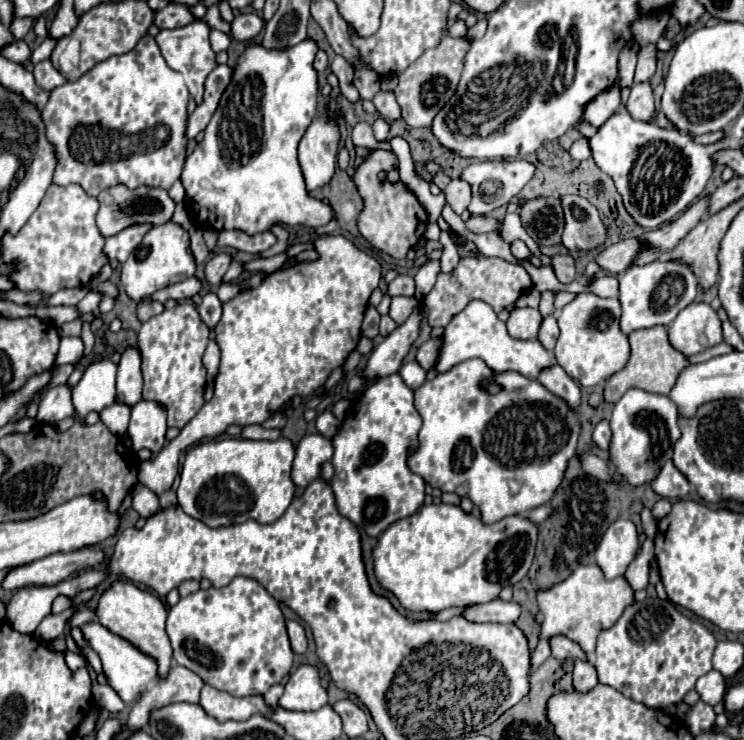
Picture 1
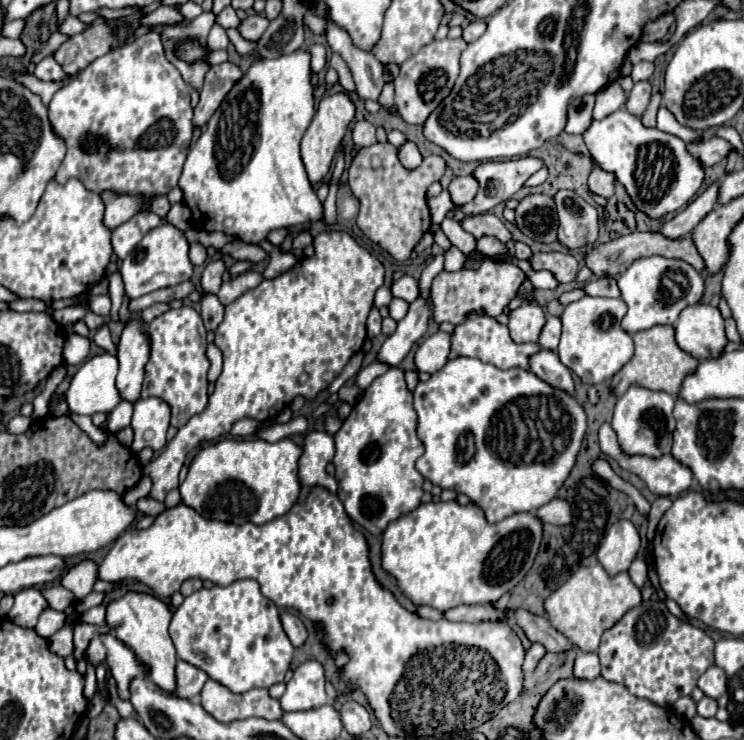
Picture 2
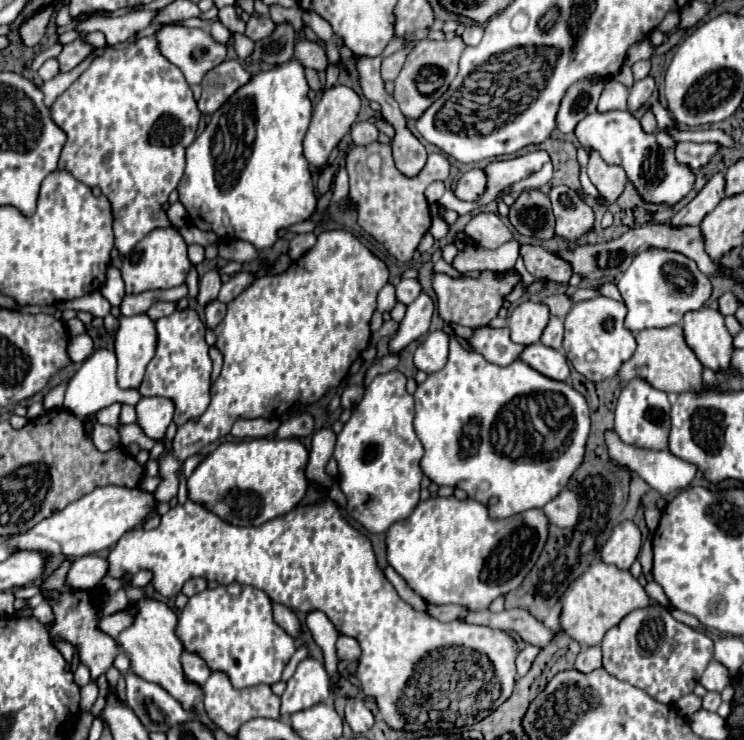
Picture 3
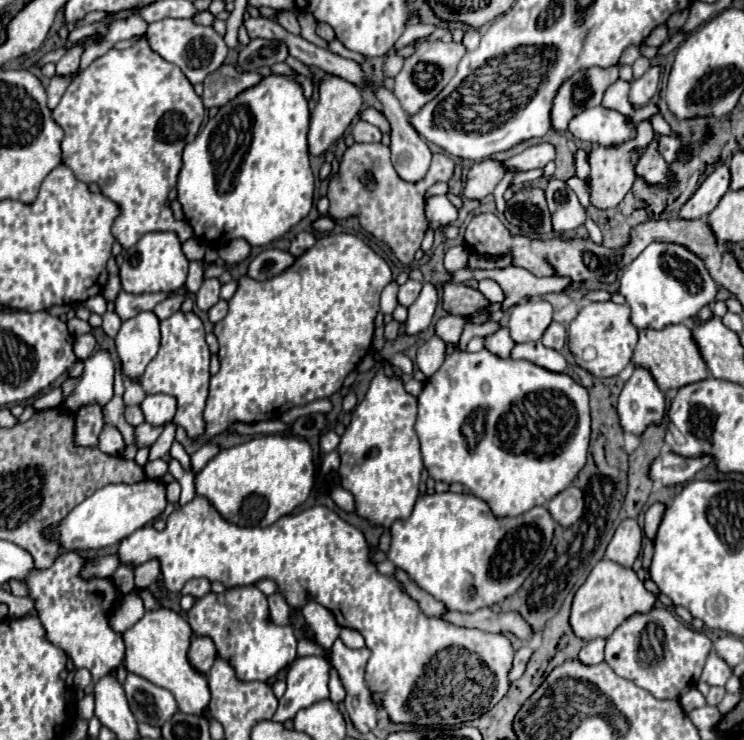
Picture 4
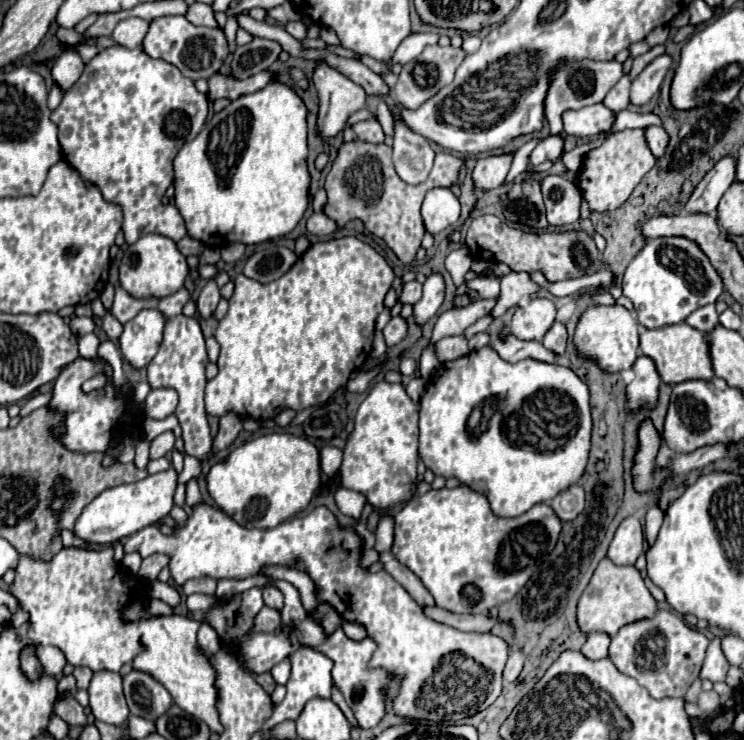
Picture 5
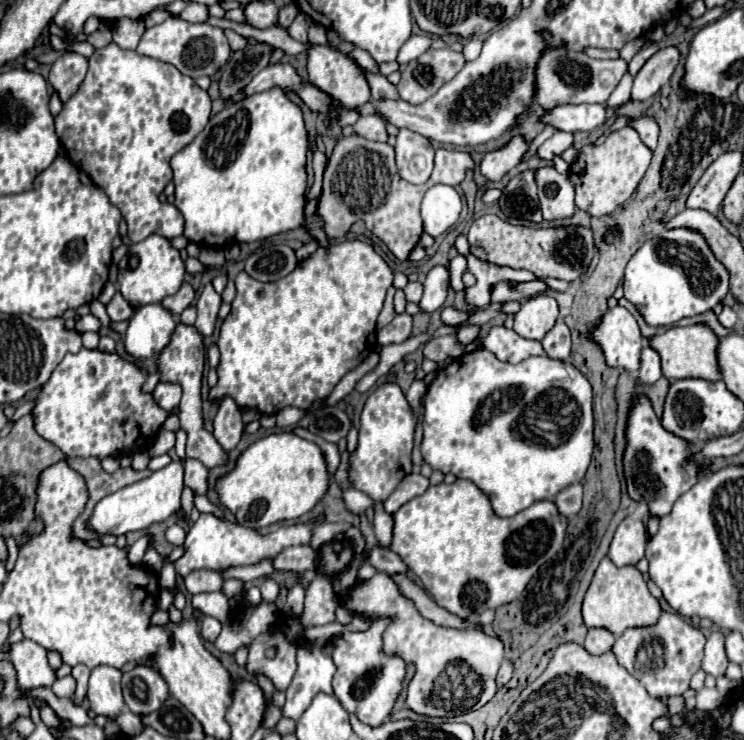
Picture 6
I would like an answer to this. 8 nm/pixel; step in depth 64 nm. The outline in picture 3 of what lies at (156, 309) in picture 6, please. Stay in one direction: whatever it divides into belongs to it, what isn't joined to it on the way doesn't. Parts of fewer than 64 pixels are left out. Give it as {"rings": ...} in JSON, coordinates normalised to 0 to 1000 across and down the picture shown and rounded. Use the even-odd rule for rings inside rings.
{"rings":[[[149,415],[148,423],[161,435],[156,449],[159,522],[185,524],[194,497],[210,478],[210,438],[199,424],[169,430],[159,415]]]}

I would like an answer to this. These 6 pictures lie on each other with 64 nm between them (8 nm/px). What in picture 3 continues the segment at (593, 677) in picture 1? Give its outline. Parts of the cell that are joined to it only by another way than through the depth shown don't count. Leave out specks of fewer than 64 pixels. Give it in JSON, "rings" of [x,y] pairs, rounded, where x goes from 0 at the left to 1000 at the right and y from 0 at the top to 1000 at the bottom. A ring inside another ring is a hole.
{"rings":[[[806,873],[782,876],[782,881],[774,889],[774,903],[780,903],[780,908],[796,908],[796,905],[801,905],[806,900],[809,900],[809,878],[806,878]]]}

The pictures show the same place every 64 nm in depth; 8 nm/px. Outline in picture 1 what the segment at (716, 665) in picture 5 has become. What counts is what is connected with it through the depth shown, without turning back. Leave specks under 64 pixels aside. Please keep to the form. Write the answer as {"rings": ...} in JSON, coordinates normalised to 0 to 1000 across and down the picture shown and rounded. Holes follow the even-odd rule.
{"rings":[[[954,905],[954,908],[946,911],[944,916],[938,916],[935,932],[938,932],[941,943],[944,943],[949,951],[962,954],[968,946],[973,946],[973,938],[976,938],[973,914],[970,914],[965,905]]]}

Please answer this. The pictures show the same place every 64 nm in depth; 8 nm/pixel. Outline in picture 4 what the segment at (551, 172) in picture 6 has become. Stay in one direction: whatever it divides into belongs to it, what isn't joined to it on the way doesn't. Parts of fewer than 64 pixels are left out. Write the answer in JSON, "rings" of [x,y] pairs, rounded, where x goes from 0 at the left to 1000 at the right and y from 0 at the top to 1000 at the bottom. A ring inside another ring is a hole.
{"rings":[[[739,241],[731,262],[734,262],[737,278],[739,278],[742,303],[745,303],[747,314],[769,311],[769,308],[777,308],[780,303],[785,303],[788,286],[777,273],[774,259],[769,254],[763,254],[763,249],[758,243]]]}

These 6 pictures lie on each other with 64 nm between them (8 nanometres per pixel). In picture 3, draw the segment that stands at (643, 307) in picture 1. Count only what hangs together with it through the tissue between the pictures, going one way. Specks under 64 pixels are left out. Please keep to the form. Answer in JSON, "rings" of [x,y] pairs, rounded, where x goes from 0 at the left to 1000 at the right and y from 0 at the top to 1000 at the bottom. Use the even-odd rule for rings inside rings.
{"rings":[[[871,335],[858,343],[847,362],[836,370],[831,378],[831,392],[844,416],[839,438],[849,449],[858,449],[868,443],[895,443],[914,438],[922,422],[946,416],[957,400],[957,381],[949,370],[941,368],[930,349],[906,338]]]}

